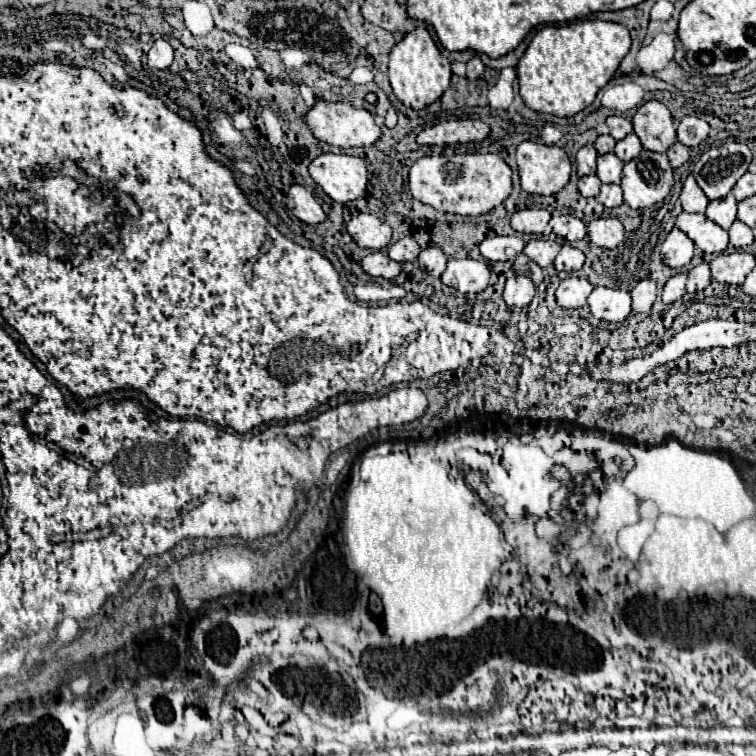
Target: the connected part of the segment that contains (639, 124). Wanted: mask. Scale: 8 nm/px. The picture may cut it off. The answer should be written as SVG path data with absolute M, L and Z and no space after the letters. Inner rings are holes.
M645 101L631 123L643 147L649 151L665 153L677 141L671 111L661 101Z

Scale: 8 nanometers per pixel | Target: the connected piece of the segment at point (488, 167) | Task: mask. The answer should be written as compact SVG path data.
M433 153L415 161L409 171L411 195L437 211L455 215L483 215L501 205L511 193L511 167L497 153Z

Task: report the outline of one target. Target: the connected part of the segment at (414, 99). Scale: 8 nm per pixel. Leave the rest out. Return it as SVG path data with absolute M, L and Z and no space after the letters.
M419 25L411 33L405 33L401 41L397 41L391 47L389 53L389 81L393 87L393 93L397 95L403 105L413 109L423 109L435 99L443 95L443 91L449 87L451 81L451 61L439 51L435 45L429 27Z

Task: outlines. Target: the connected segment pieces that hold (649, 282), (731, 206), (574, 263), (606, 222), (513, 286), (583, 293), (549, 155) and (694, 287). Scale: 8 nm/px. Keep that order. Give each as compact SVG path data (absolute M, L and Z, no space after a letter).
M641 279L637 283L637 287L631 291L631 297L633 297L633 313L647 313L657 297L657 283L653 279Z
M729 193L727 197L723 197L719 201L709 201L707 217L711 221L715 221L717 225L721 225L723 229L729 229L731 223L735 221L735 217L737 217L737 201L735 201L735 195Z
M563 243L561 251L559 251L557 259L555 259L555 269L571 273L571 271L579 271L583 267L583 263L585 263L585 253L571 247L569 243Z
M601 217L595 219L587 225L589 239L603 247L603 249L613 249L623 241L623 223L617 217Z
M515 275L515 277L509 277L507 283L505 283L505 293L503 293L503 299L505 303L511 307L525 307L529 305L529 301L533 299L535 295L535 285L529 277L525 275Z
M569 275L561 281L555 297L561 307L579 309L579 307L587 305L587 297L591 295L591 291L593 291L593 285L587 279L577 277L577 275Z
M523 141L517 147L517 167L521 187L533 195L553 195L569 183L571 161L565 149Z
M701 263L687 273L687 293L703 291L711 283L711 267L709 263Z

